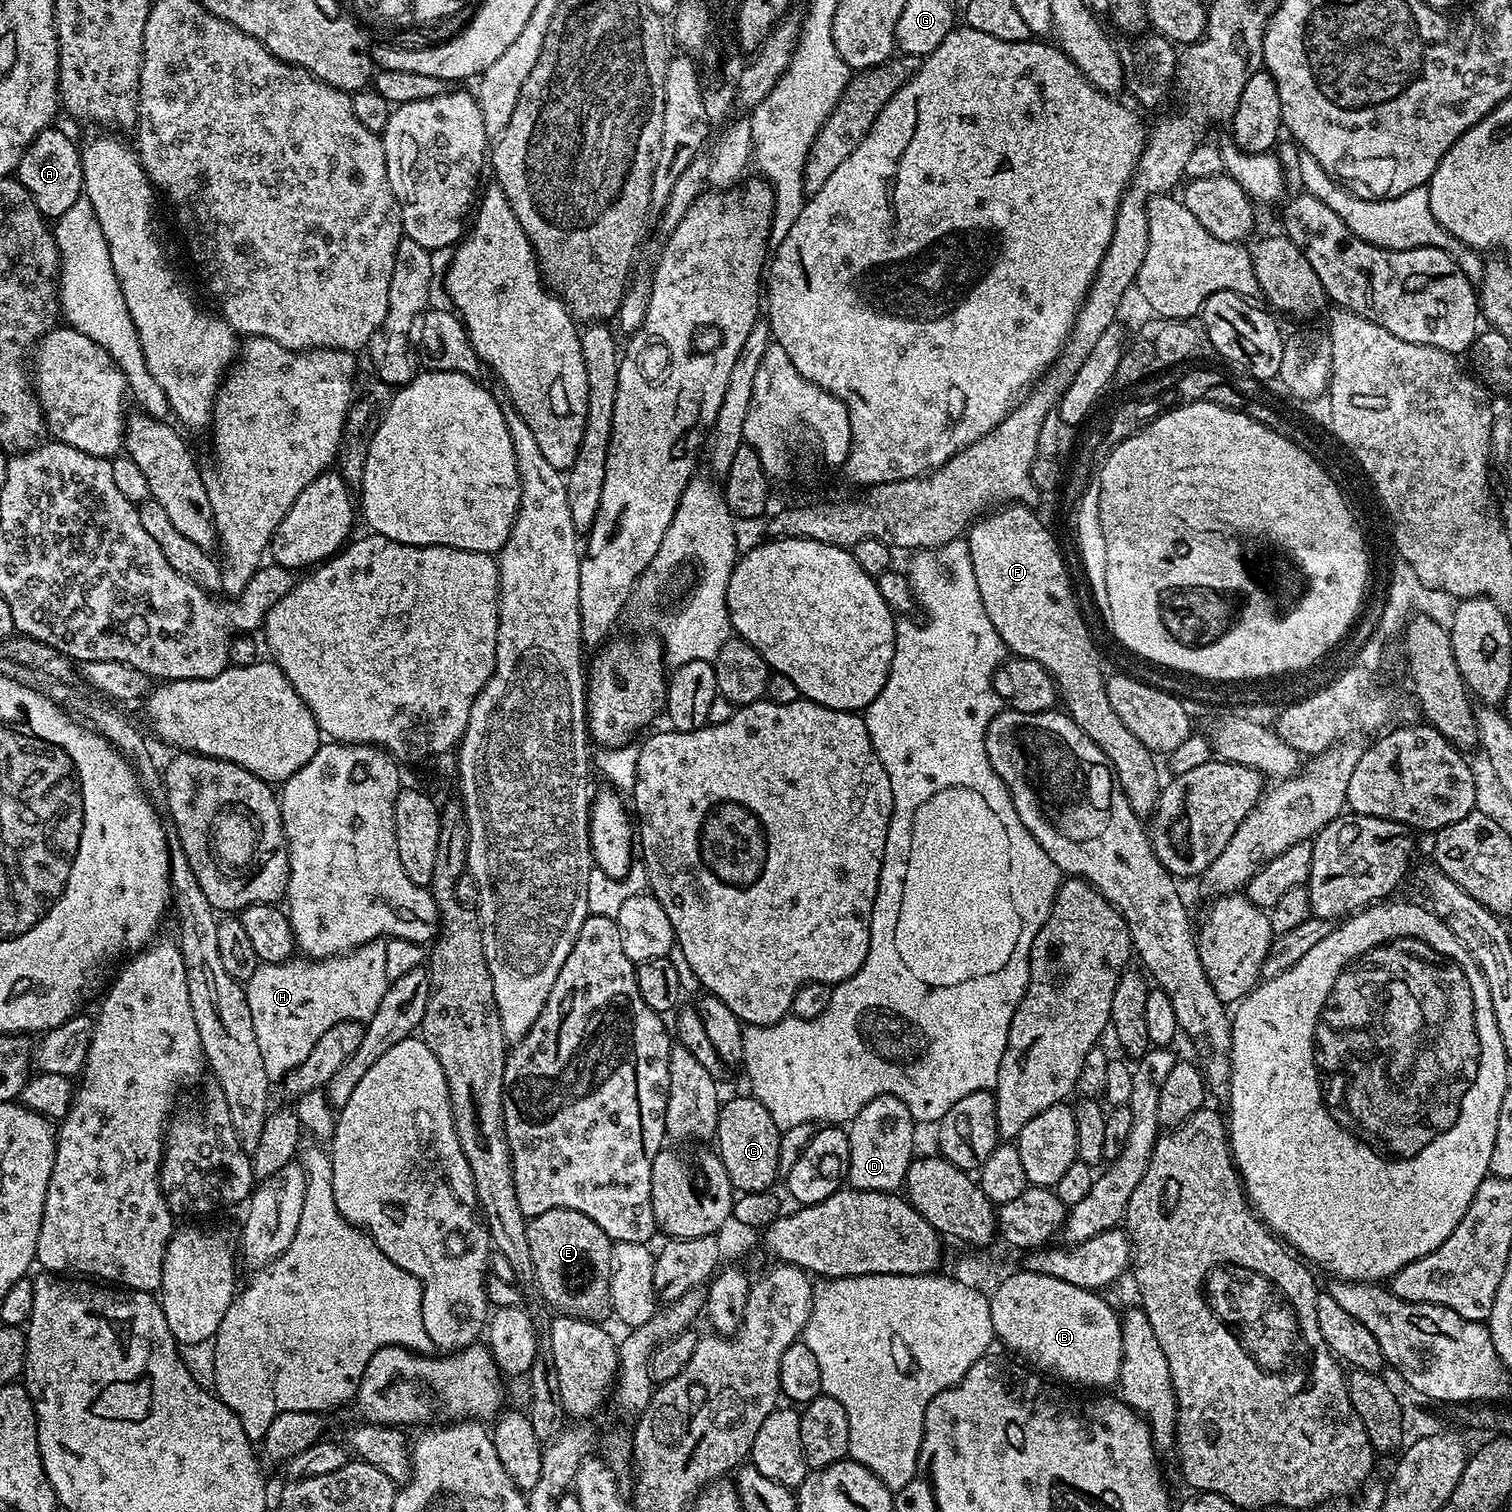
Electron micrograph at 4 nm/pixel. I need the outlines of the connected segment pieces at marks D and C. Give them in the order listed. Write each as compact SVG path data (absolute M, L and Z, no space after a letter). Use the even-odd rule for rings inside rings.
M876 1096L858 1110L858 1114L851 1117L847 1125L848 1145L850 1146L850 1162L848 1163L847 1183L858 1190L867 1192L896 1192L907 1181L908 1168L914 1159L912 1143L916 1140L917 1121L912 1119L910 1110L906 1110L906 1102L893 1096Z
M751 1094L725 1099L720 1105L714 1148L737 1193L766 1192L777 1182L778 1148L782 1129L776 1125L770 1110Z

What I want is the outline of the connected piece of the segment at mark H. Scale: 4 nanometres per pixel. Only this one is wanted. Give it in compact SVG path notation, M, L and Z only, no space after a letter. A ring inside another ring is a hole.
M385 939L327 958L293 957L282 964L261 964L245 981L254 1034L269 1081L278 1082L299 1067L318 1039L340 1021L367 1023L380 1009L389 986Z

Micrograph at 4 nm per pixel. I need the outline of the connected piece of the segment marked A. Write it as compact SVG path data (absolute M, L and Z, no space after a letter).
M49 126L41 130L28 144L28 149L22 154L14 176L34 198L34 206L49 220L60 219L74 202L82 199L84 191L84 175L80 161L80 148L62 129Z

